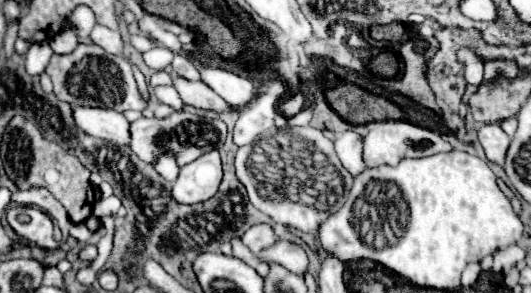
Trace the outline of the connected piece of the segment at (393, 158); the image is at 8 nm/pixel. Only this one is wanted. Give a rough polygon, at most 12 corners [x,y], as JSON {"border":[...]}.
{"border":[[406,120],[370,122],[368,168],[448,152],[434,130]]}

